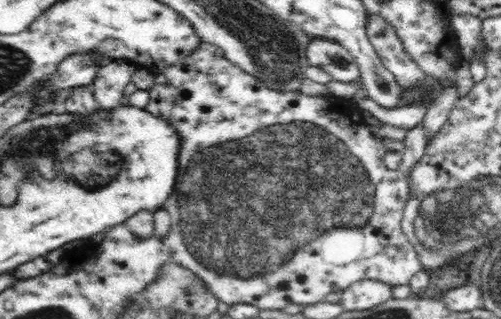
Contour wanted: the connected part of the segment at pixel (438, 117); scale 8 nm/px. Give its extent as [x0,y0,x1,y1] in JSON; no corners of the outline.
[423,83,458,140]

